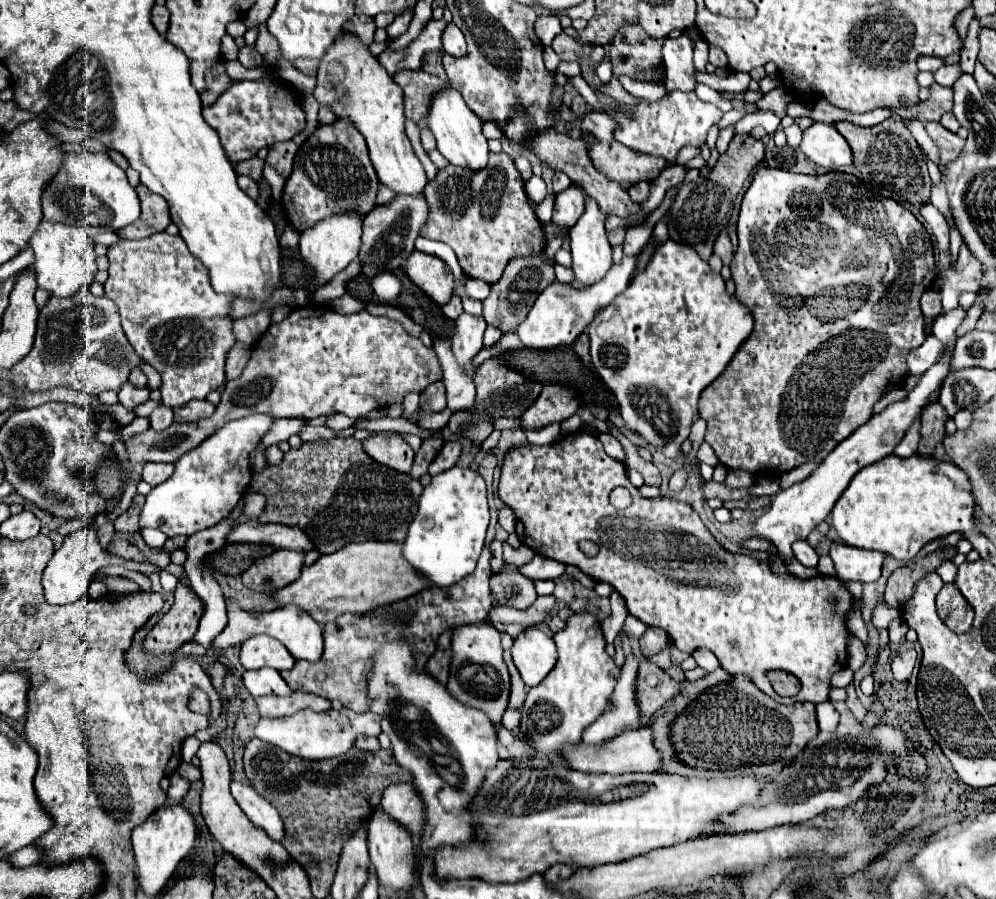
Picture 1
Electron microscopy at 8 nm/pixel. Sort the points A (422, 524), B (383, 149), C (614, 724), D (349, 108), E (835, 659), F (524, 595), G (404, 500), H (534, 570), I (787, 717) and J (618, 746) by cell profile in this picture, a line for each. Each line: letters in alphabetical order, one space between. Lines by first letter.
A
B D
C
E
F
G
H
I
J

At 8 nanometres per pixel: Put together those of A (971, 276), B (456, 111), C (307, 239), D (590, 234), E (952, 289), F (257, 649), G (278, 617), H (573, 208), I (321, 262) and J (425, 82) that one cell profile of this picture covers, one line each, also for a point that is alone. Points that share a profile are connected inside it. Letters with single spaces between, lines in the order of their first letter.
A E
B
C I
D
F
G
H
J

